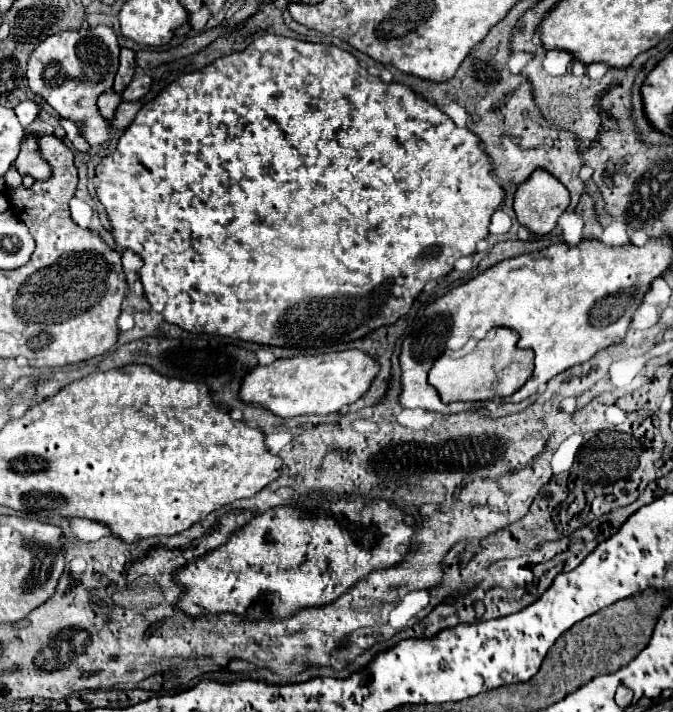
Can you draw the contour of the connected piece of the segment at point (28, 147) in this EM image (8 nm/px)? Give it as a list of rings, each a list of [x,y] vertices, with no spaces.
[[[27,134],[21,146],[21,152],[15,160],[15,166],[21,174],[31,174],[35,180],[45,180],[51,174],[49,164],[39,156],[39,146],[37,146],[37,136]]]

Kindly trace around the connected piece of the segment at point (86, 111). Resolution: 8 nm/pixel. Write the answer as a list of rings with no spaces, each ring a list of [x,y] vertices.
[[[107,26],[89,30],[57,32],[45,38],[29,56],[27,82],[29,88],[47,100],[47,104],[65,120],[71,120],[89,146],[103,146],[111,140],[119,140],[123,130],[113,128],[99,112],[97,98],[113,88],[113,78],[119,68],[119,44],[117,36]]]

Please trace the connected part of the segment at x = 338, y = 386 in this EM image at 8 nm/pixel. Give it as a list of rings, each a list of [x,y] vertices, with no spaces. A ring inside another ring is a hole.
[[[361,350],[281,358],[269,366],[251,370],[243,380],[239,396],[245,404],[263,406],[281,418],[301,414],[331,414],[357,402],[369,390],[377,372],[379,364]]]

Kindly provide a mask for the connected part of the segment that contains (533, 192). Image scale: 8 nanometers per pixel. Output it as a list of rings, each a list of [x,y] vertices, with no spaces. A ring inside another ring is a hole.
[[[533,172],[529,180],[517,186],[513,210],[521,226],[529,228],[535,236],[549,234],[559,216],[569,206],[567,188],[549,172]]]

